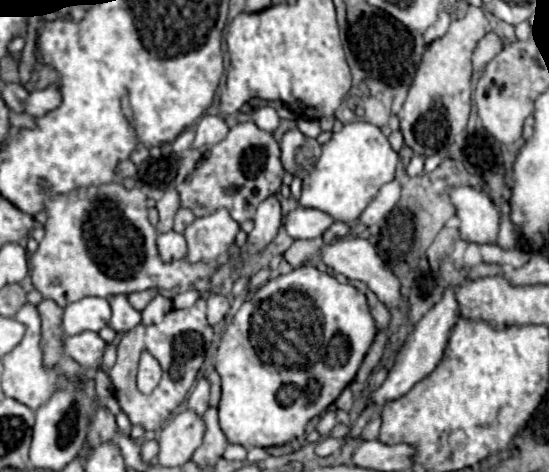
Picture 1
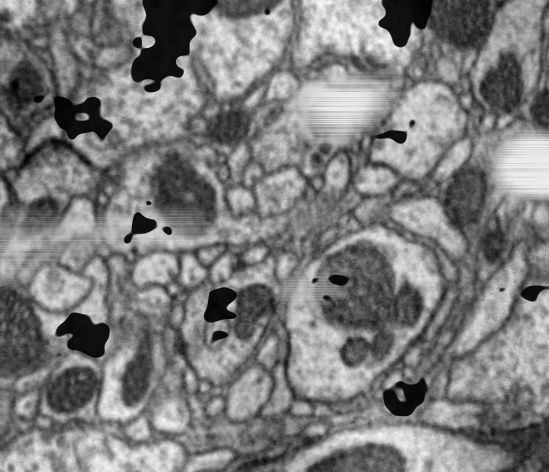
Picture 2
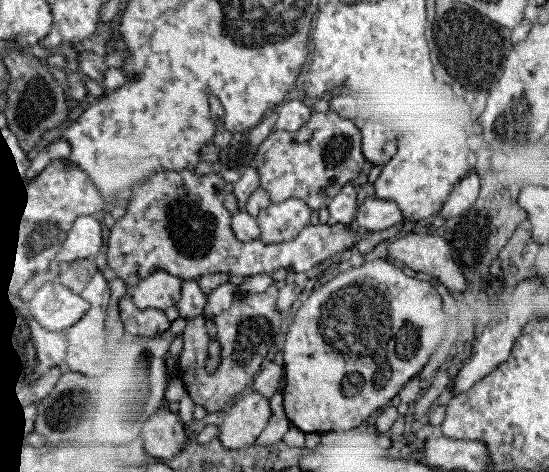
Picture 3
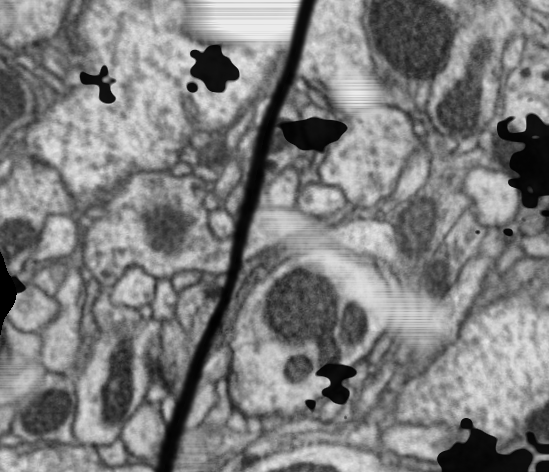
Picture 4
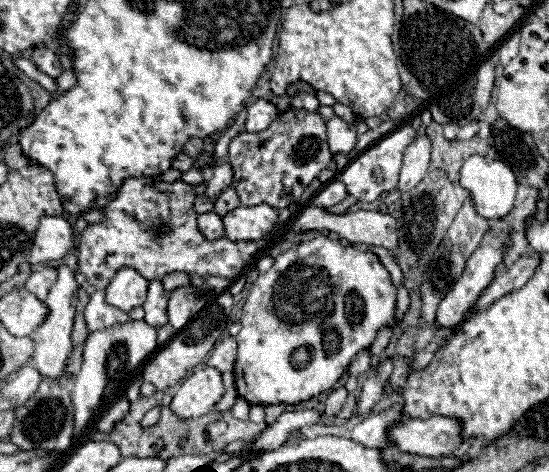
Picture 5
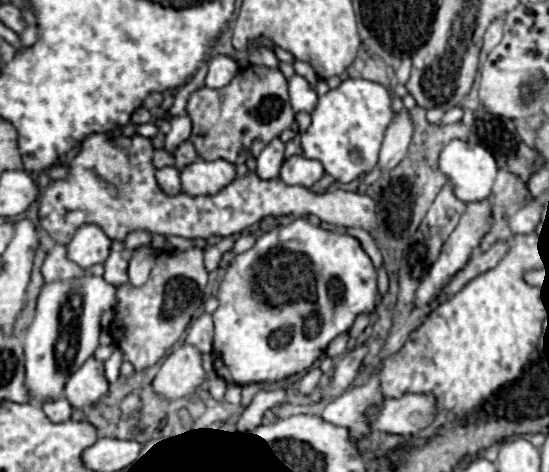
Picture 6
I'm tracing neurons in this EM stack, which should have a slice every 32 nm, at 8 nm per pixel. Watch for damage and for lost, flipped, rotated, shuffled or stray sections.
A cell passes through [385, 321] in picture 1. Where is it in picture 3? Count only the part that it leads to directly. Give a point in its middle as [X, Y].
[450, 305]

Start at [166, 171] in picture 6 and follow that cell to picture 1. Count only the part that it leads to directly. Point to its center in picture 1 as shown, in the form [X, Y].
[172, 246]

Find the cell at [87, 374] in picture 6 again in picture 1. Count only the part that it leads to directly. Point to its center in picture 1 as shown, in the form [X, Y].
[106, 464]

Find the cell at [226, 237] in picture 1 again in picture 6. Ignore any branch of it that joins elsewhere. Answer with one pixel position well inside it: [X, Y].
[202, 177]

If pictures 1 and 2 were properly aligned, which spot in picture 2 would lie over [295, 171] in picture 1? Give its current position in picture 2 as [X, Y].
[366, 128]

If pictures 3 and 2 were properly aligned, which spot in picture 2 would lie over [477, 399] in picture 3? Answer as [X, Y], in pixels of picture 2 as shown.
[480, 357]

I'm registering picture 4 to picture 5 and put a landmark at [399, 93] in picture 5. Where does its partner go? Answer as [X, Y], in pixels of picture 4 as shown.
[372, 75]

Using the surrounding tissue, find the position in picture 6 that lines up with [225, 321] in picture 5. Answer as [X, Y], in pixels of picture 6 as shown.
[200, 297]

